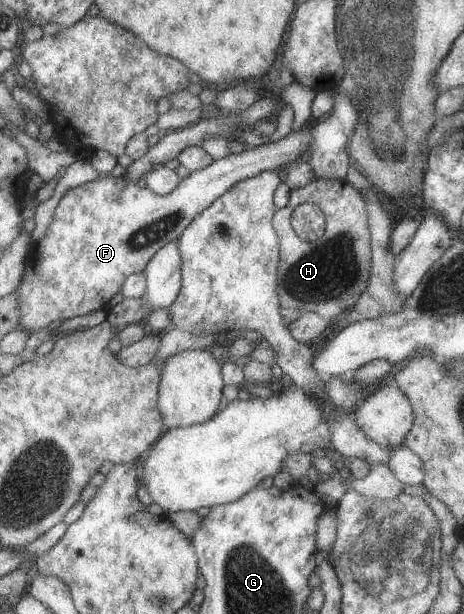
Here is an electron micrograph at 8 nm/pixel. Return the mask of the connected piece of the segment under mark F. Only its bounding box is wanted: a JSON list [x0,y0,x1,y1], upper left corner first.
[16,126,312,331]

